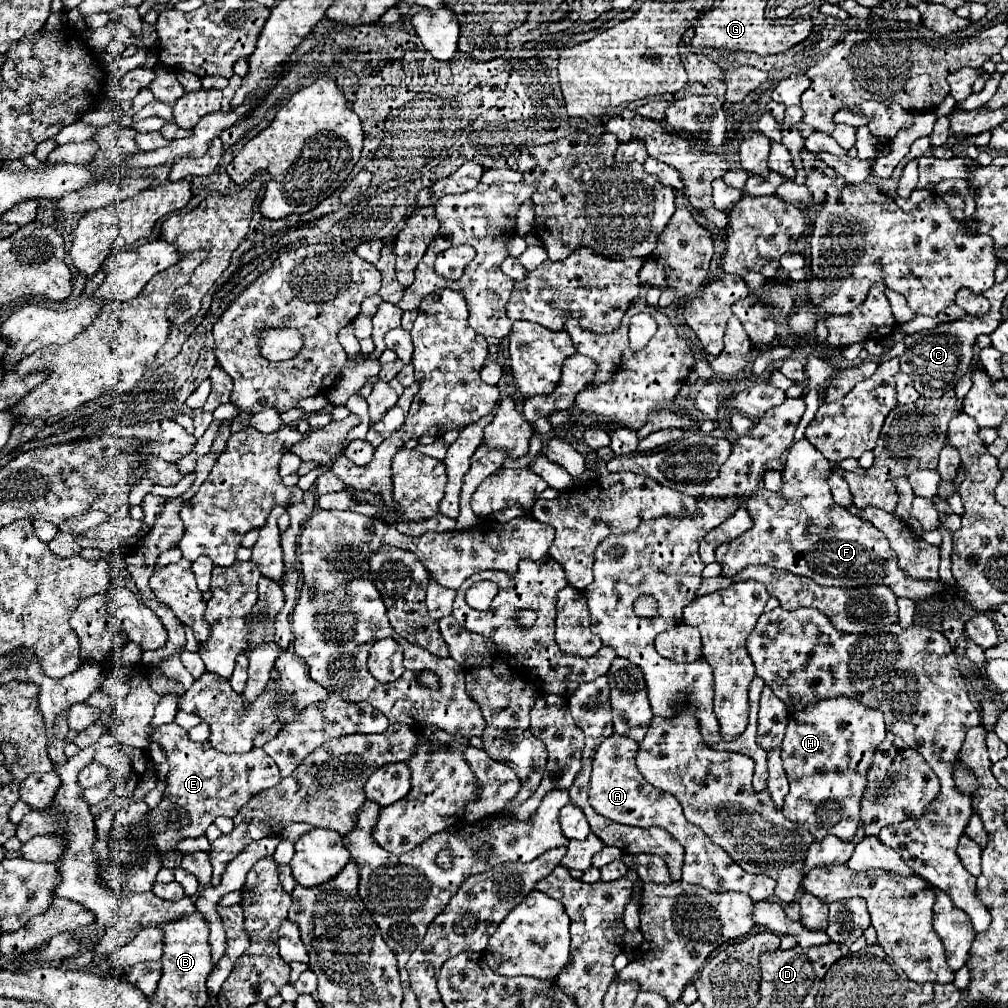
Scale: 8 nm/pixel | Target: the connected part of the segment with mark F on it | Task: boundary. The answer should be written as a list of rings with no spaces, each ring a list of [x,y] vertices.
[[[807,439],[795,441],[787,451],[787,463],[783,469],[785,495],[781,491],[771,493],[767,489],[753,493],[745,503],[751,513],[753,527],[735,541],[717,547],[715,557],[723,567],[723,575],[733,577],[747,565],[769,565],[811,577],[819,585],[887,585],[897,597],[909,597],[913,601],[943,593],[945,587],[941,581],[909,579],[905,571],[897,567],[895,551],[889,547],[885,535],[871,523],[861,521],[845,507],[833,503],[827,485],[829,473],[833,473],[831,463]]]

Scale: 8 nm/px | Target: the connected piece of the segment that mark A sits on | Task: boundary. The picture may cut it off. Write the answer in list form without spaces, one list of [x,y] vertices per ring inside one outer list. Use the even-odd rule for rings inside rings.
[[[613,733],[607,737],[593,759],[593,773],[589,781],[589,803],[591,807],[617,823],[633,825],[633,827],[661,827],[669,831],[683,847],[685,847],[685,863],[683,863],[683,881],[701,885],[709,891],[739,891],[749,895],[753,901],[765,901],[775,895],[775,881],[767,875],[749,875],[743,871],[719,845],[715,845],[699,827],[691,825],[679,801],[669,795],[661,793],[657,787],[647,783],[643,775],[637,771],[635,755],[637,755],[637,741]]]

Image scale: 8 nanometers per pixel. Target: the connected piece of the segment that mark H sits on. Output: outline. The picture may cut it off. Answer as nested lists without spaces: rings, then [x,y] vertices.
[[[843,695],[791,713],[781,745],[781,759],[791,785],[783,815],[807,829],[815,839],[825,835],[853,839],[861,821],[859,805],[867,787],[873,751],[883,743],[885,733],[881,709],[861,705]]]

